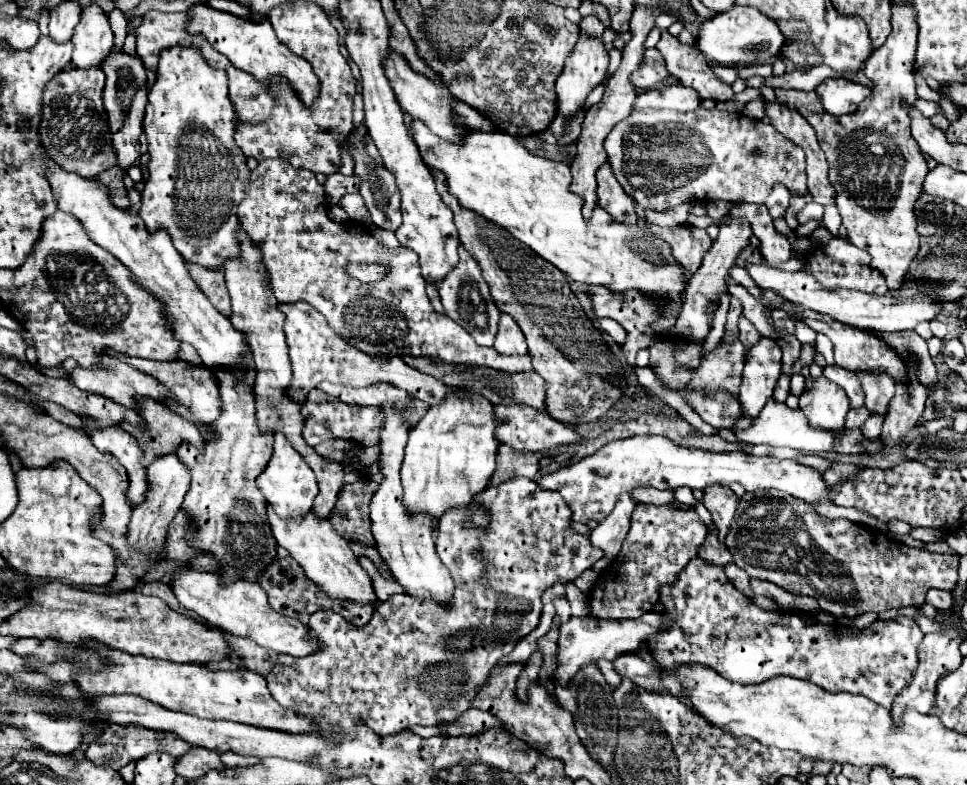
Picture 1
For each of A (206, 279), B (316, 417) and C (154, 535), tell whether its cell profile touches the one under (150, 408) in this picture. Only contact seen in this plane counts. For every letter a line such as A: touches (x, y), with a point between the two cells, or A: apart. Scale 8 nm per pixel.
A: apart
B: apart
C: touches (161, 456)

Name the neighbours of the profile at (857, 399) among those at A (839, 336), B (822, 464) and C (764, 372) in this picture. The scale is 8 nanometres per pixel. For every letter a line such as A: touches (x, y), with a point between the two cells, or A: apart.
A: touches (845, 368)
B: apart
C: apart

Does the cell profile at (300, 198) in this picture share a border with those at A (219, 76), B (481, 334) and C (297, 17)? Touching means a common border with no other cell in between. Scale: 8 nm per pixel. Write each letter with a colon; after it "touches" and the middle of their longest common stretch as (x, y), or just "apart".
A: touches (243, 198)
B: touches (467, 331)
C: touches (289, 163)

